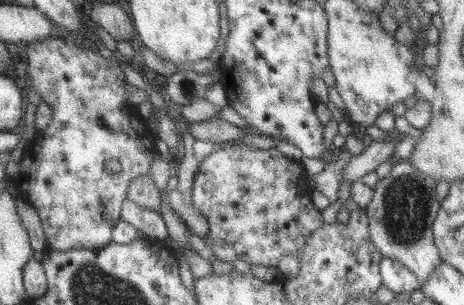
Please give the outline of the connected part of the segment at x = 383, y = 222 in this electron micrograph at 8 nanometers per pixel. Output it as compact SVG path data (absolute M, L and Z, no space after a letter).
M395 159L391 161L389 173L376 182L371 200L365 206L371 242L382 258L391 258L409 270L418 281L419 288L441 261L431 228L440 206L435 185L433 178L419 174L407 160Z

